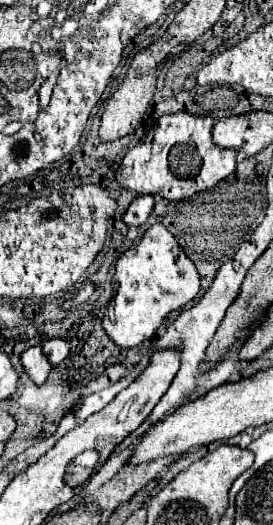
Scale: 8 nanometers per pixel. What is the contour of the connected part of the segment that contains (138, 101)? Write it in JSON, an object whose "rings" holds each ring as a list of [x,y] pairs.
{"rings":[[[154,44],[146,50],[142,50],[140,54],[136,54],[122,86],[118,86],[118,90],[108,100],[106,110],[102,114],[102,124],[100,124],[100,138],[104,142],[114,142],[114,140],[120,140],[120,138],[128,136],[130,132],[134,132],[134,128],[140,124],[144,112],[148,110],[152,96],[144,96],[144,92],[156,92],[156,78],[158,78],[158,70],[154,70],[154,62],[158,62],[158,58],[154,58],[154,54],[158,54],[158,46],[154,46]]]}

